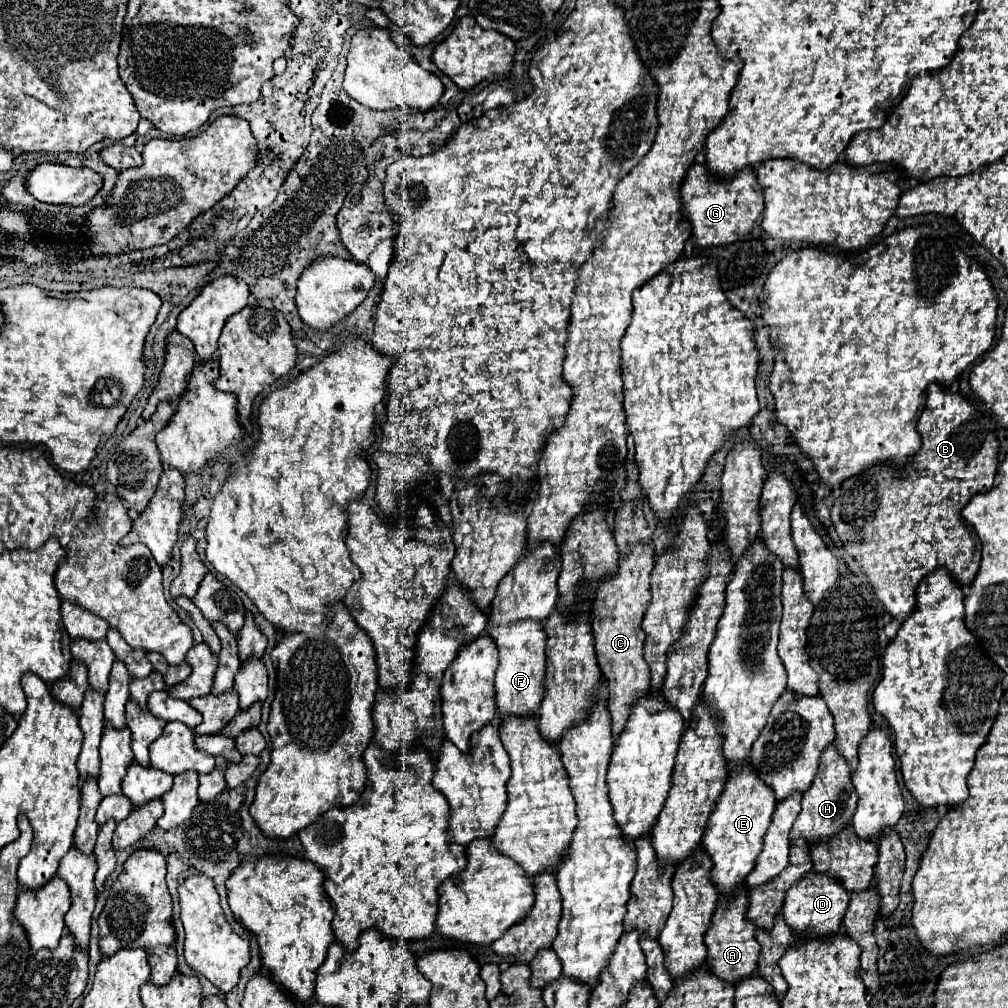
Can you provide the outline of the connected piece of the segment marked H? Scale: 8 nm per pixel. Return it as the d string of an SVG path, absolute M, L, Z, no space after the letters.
M828 744L820 756L820 768L812 782L812 786L802 796L802 812L798 814L794 828L790 832L790 840L806 838L808 842L816 838L828 838L838 834L848 822L852 822L856 810L856 792L850 782L850 766L844 756L836 750L834 744Z

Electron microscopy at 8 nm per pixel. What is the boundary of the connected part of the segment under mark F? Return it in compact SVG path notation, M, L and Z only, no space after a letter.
M516 622L516 626L496 626L488 634L498 652L500 666L496 670L496 702L498 714L532 716L544 698L544 670L546 670L546 634L542 622Z

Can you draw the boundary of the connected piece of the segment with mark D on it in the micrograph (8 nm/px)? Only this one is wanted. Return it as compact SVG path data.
M804 874L796 886L790 886L786 898L784 898L784 908L782 916L788 926L794 928L794 934L802 936L824 936L824 934L836 934L840 930L844 912L848 908L850 894L842 886L836 886L832 878L824 878L824 874Z

